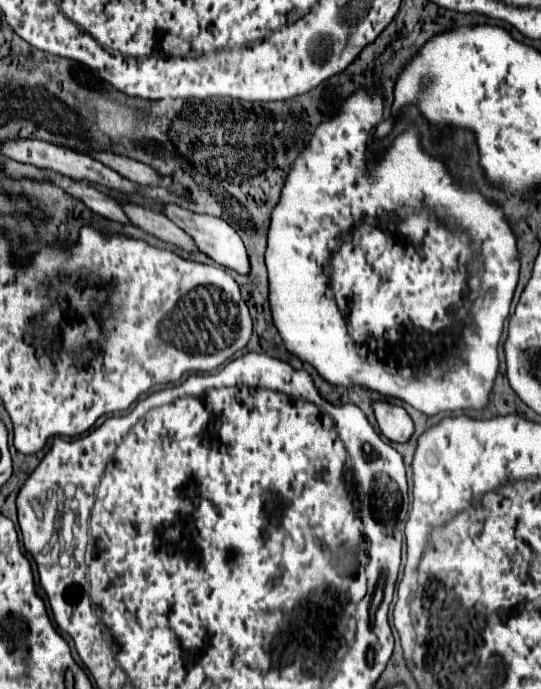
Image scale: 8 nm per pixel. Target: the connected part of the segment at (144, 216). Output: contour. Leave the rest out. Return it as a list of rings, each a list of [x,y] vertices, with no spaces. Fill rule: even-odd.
[[[124,205],[124,211],[130,217],[130,221],[134,225],[138,225],[140,229],[144,229],[146,233],[150,233],[150,235],[154,235],[154,237],[158,237],[178,249],[184,249],[188,253],[196,251],[194,239],[184,229],[180,229],[170,219],[166,219],[166,215],[156,213],[148,207],[142,207],[142,205]]]

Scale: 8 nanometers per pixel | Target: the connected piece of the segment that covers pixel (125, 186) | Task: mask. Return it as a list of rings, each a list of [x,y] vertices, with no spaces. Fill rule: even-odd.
[[[26,139],[26,141],[6,141],[6,145],[2,145],[2,153],[14,161],[22,161],[22,163],[30,163],[36,167],[44,167],[44,169],[52,169],[56,173],[62,173],[66,177],[72,177],[76,181],[88,181],[88,183],[96,183],[96,185],[104,185],[108,189],[114,191],[122,191],[126,195],[138,195],[138,187],[128,181],[126,177],[122,177],[120,173],[116,173],[114,169],[102,165],[98,159],[84,155],[84,153],[76,153],[76,151],[68,151],[68,149],[60,149],[52,143],[46,141],[36,141],[36,139]]]

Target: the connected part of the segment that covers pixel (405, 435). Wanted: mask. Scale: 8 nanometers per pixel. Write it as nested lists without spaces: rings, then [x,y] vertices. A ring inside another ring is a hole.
[[[372,401],[372,409],[384,437],[388,437],[390,441],[400,441],[400,443],[412,437],[414,423],[402,407],[386,403],[386,401]]]

